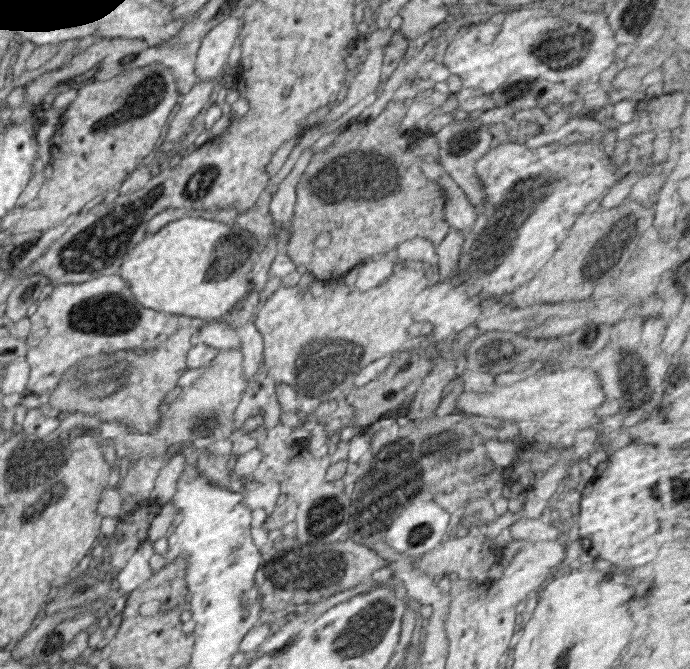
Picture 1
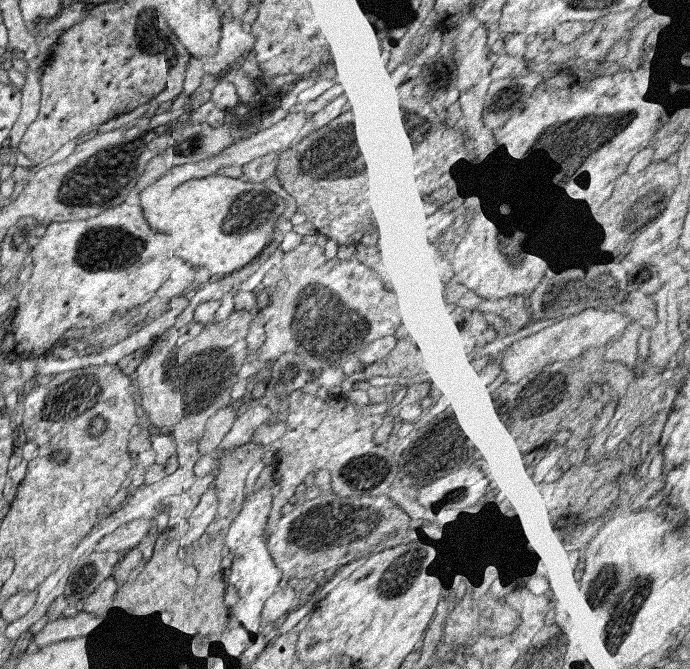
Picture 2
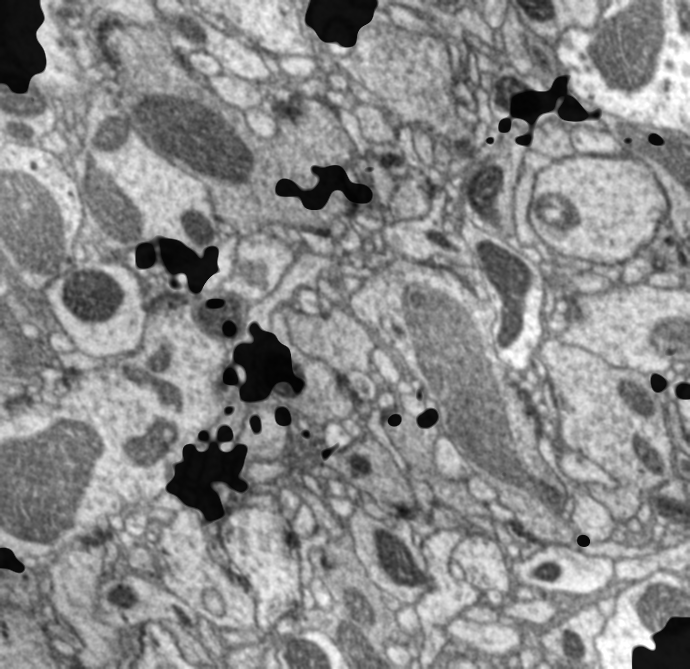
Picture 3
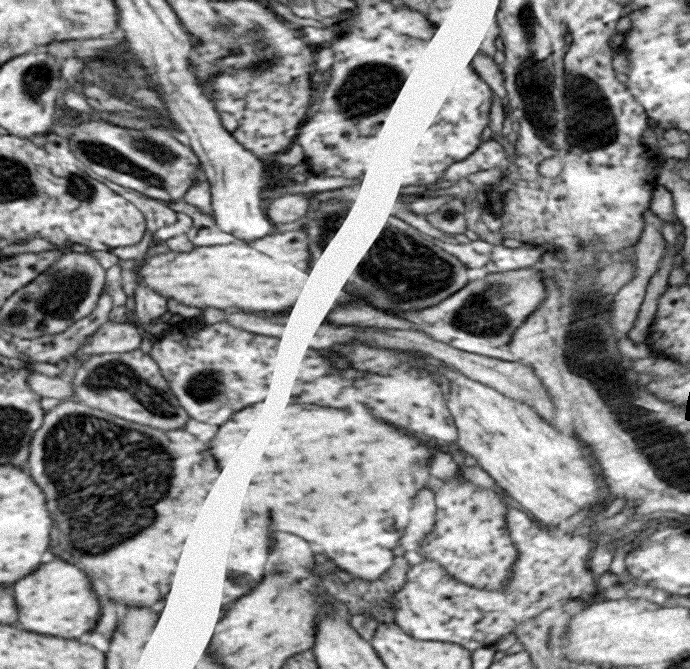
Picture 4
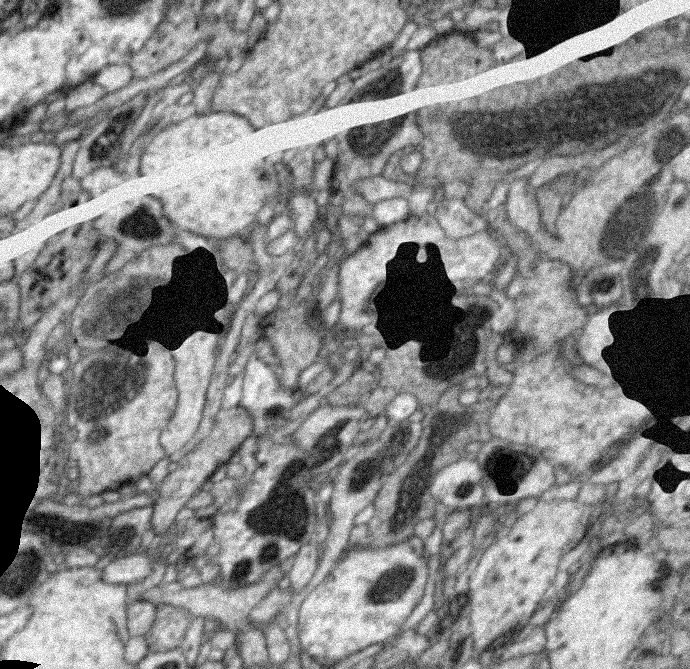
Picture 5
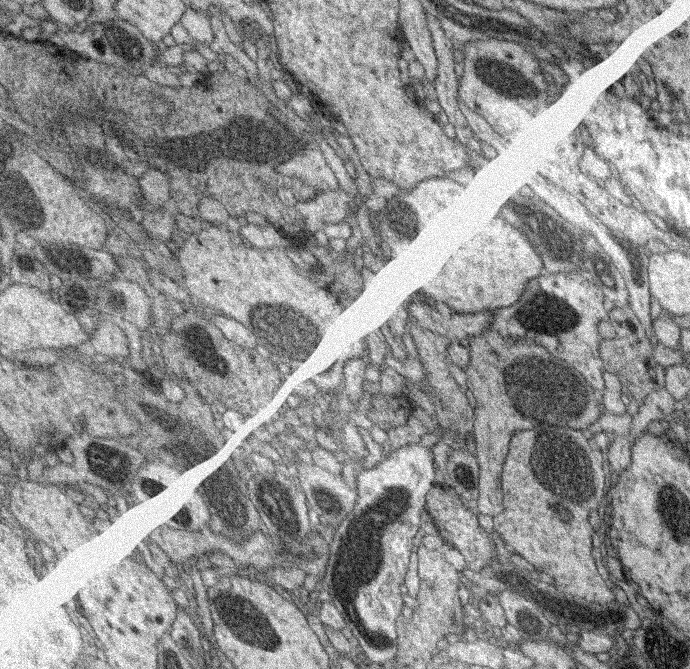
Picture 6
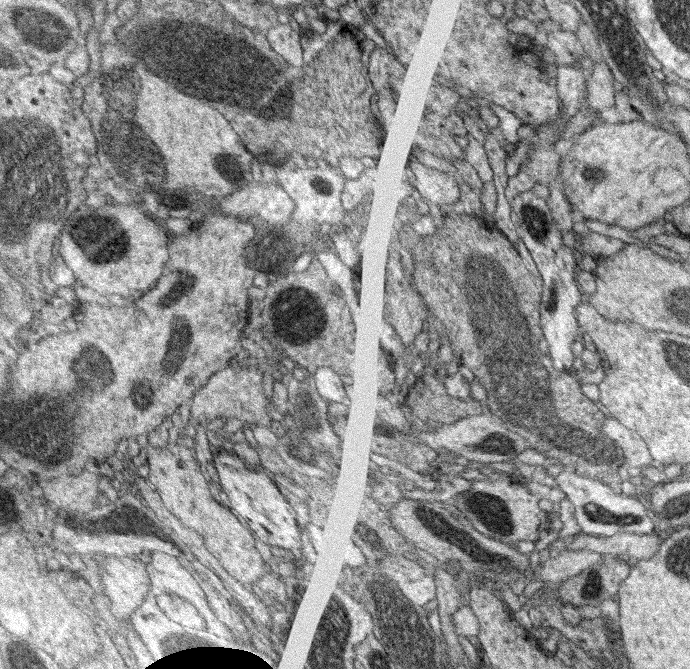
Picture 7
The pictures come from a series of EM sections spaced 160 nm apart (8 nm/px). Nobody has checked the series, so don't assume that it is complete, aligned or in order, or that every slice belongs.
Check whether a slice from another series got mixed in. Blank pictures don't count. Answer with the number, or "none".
4

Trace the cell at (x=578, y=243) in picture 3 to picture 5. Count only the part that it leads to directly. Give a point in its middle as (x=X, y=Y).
(x=210, y=186)

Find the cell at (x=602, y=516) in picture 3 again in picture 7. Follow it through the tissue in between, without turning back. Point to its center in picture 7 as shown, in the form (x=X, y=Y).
(x=637, y=453)

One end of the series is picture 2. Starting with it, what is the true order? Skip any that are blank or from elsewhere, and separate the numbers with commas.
2, 1, 6, 5, 7, 3

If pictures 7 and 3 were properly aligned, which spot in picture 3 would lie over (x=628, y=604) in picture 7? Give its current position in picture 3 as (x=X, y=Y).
(x=601, y=662)

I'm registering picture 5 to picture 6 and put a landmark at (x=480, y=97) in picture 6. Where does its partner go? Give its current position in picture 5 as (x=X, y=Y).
(x=205, y=28)

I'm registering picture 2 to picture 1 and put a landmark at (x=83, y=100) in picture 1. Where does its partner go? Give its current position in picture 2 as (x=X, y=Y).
(x=76, y=37)

